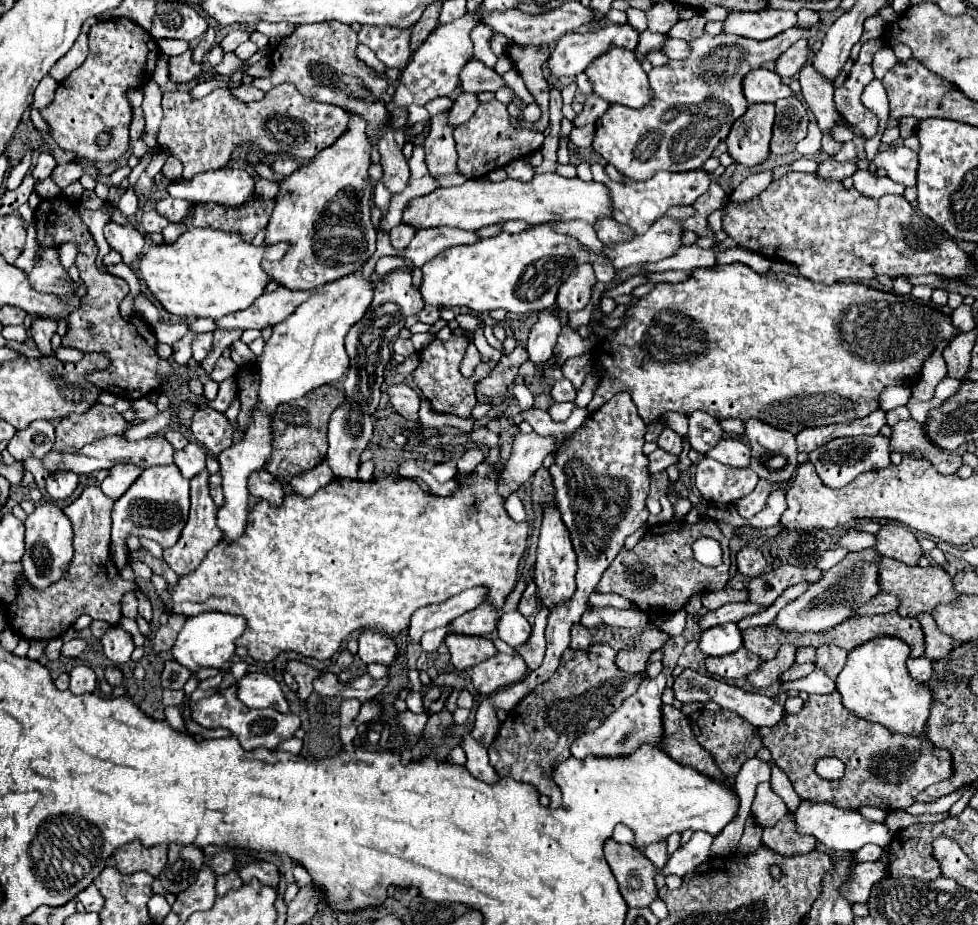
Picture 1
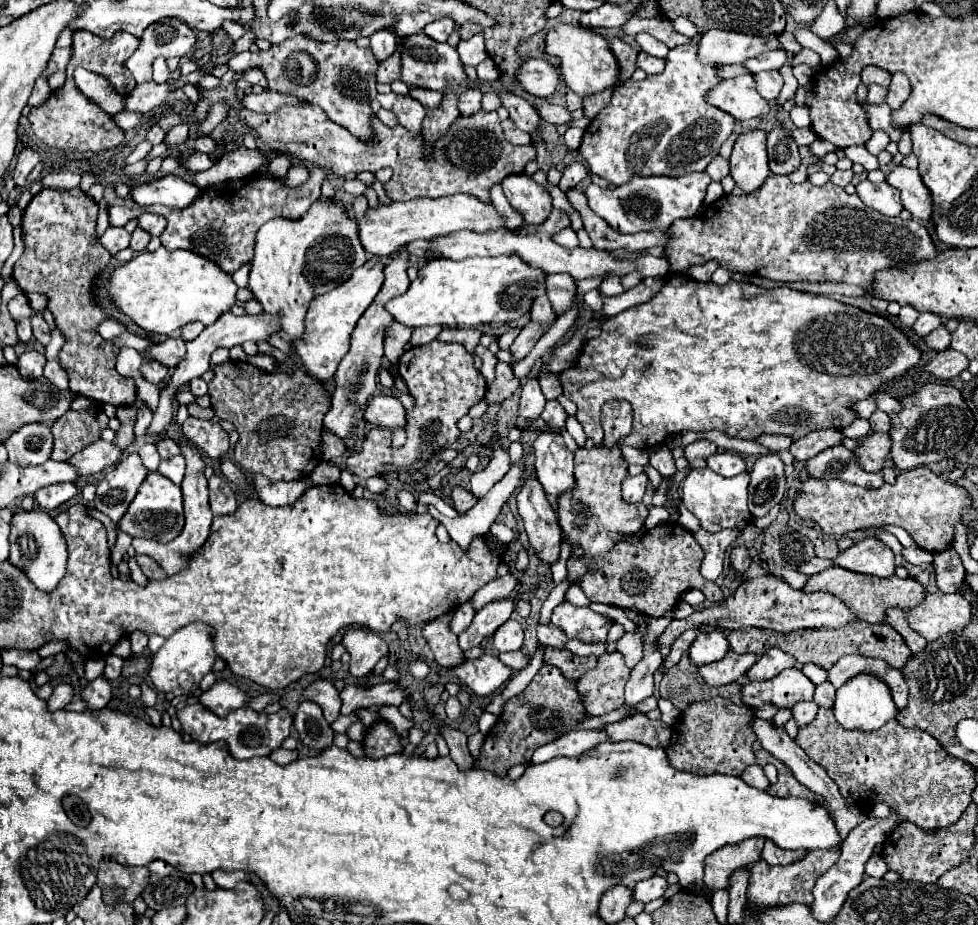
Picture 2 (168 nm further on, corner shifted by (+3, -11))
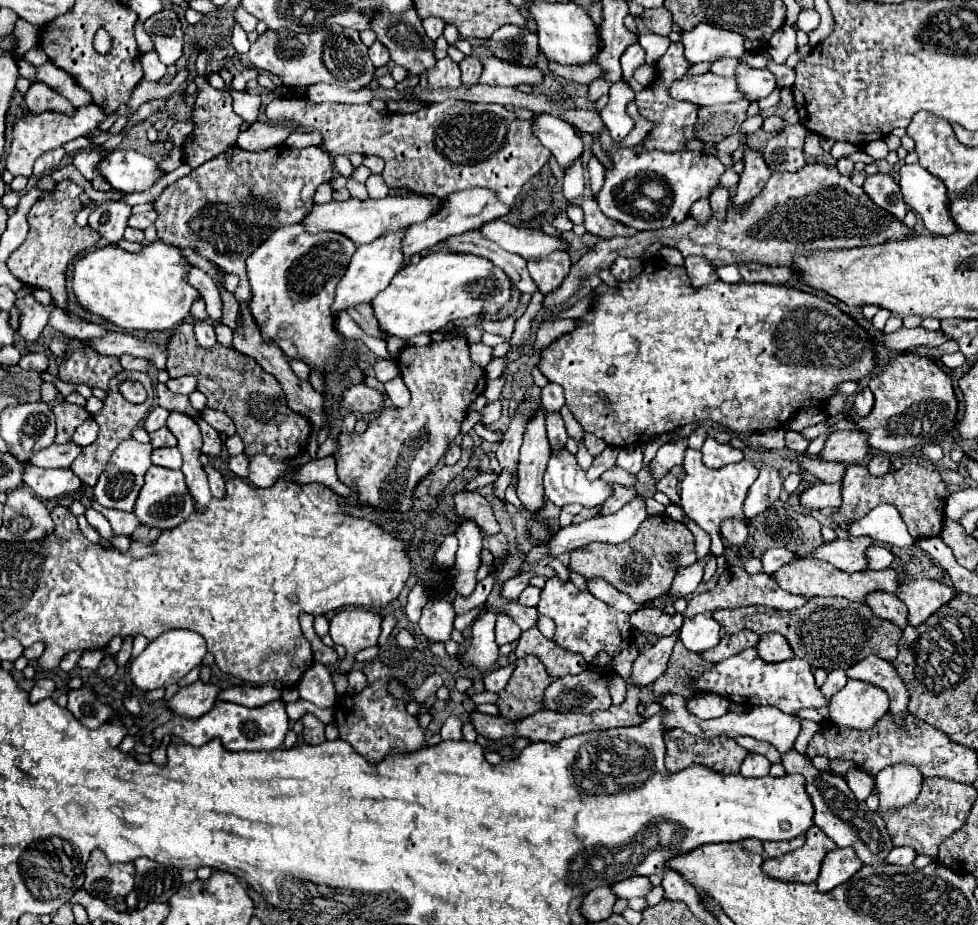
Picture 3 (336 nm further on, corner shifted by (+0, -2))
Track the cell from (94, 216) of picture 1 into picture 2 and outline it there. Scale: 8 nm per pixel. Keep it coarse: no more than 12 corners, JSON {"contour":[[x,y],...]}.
{"contour":[[281,177],[209,185],[185,209],[113,205],[109,223],[163,215],[165,249],[191,249],[235,273],[255,233],[301,219],[327,177]]}

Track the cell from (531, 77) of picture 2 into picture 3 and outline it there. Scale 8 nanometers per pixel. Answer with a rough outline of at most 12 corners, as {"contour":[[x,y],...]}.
{"contour":[[488,58],[480,76],[490,86],[540,86],[544,72]]}

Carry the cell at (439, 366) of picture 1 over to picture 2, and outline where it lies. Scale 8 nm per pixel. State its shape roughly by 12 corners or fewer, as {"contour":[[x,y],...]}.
{"contour":[[461,343],[399,357],[415,399],[407,441],[373,427],[345,469],[359,479],[413,475],[487,391]]}

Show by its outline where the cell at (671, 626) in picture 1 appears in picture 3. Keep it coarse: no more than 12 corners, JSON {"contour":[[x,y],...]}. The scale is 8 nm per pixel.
{"contour":[[539,613],[538,629],[547,638],[555,633],[553,620]]}

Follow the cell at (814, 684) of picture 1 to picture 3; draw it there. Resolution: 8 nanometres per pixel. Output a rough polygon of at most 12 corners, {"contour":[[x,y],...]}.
{"contour":[[832,670],[822,684],[824,698],[842,690],[848,678],[844,670]]}

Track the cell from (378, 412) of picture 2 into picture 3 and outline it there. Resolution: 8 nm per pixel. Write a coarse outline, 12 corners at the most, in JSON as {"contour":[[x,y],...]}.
{"contour":[[362,382],[342,394],[342,408],[376,414],[384,394]]}

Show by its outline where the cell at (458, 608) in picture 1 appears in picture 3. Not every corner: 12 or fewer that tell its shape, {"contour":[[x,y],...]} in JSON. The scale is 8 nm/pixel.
{"contour":[[638,496],[610,516],[560,528],[524,564],[592,542],[620,544],[648,518]]}

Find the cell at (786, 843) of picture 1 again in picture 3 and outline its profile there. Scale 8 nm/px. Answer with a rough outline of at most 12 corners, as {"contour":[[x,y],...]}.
{"contour":[[804,836],[788,842],[764,842],[768,858],[778,858],[800,848]]}

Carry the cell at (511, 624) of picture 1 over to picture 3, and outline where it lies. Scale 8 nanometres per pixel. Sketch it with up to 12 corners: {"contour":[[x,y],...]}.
{"contour":[[498,614],[496,642],[508,644],[522,630],[508,614]]}

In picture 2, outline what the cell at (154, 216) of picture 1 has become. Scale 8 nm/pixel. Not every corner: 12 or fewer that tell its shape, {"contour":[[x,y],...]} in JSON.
{"contour":[[137,227],[131,233],[133,251],[145,251],[151,235]]}

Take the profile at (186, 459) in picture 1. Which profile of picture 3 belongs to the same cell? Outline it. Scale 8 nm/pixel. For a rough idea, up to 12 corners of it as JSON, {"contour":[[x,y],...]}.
{"contour":[[156,448],[152,462],[162,468],[182,466],[178,448]]}

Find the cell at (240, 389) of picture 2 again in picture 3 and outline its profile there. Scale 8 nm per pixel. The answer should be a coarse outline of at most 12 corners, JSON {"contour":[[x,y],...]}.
{"contour":[[168,342],[170,378],[198,378],[248,456],[306,452],[310,420],[290,410],[254,358],[196,342]]}

